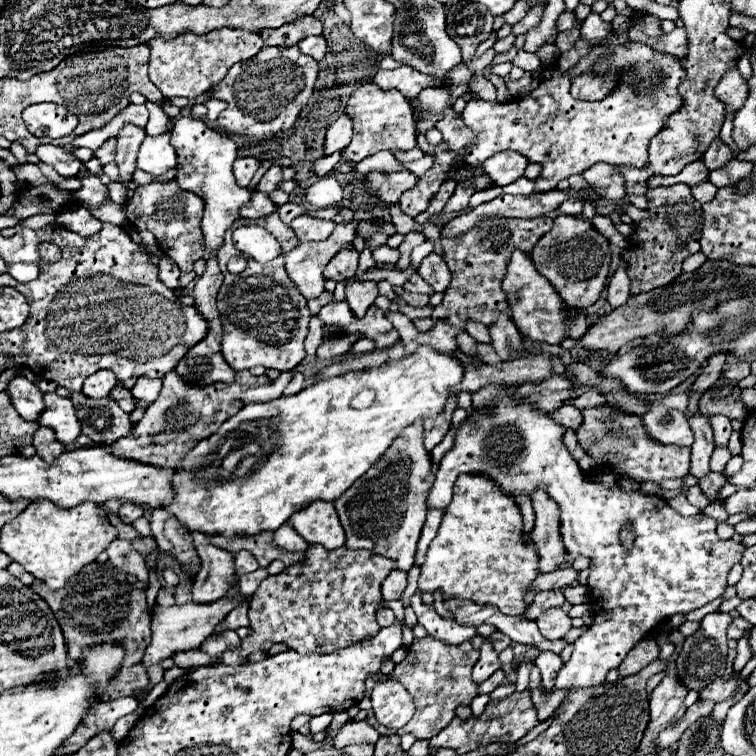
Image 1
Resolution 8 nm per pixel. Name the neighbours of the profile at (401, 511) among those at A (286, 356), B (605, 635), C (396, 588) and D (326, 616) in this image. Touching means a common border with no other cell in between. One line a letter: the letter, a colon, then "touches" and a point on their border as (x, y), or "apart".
A: apart
B: touches (430, 488)
C: touches (401, 569)
D: touches (373, 553)

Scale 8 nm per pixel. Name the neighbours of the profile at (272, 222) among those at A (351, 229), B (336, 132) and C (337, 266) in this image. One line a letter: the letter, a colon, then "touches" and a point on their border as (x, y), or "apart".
A: touches (293, 248)
B: apart
C: apart

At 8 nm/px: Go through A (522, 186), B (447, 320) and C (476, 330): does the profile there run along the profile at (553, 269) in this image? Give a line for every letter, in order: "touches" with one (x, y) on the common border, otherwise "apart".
A: apart
B: touches (541, 237)
C: apart

